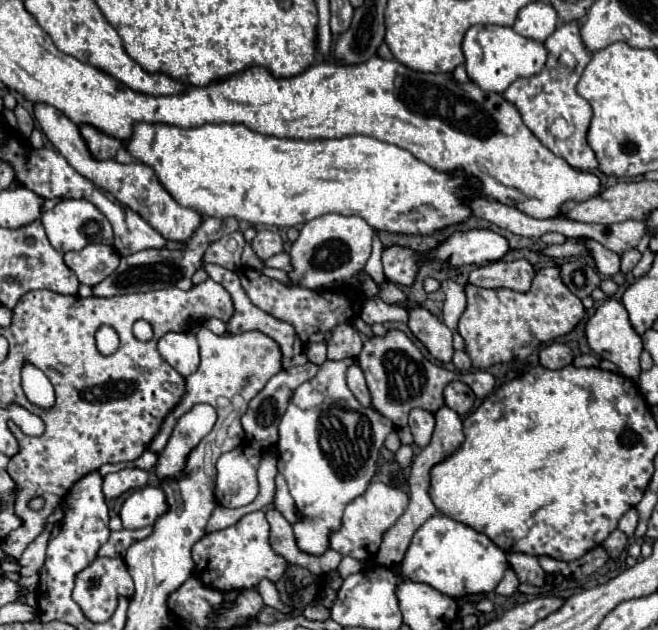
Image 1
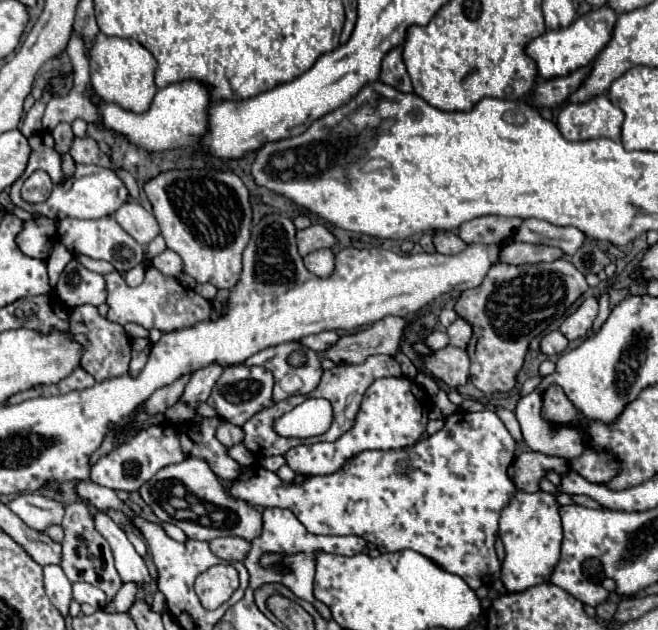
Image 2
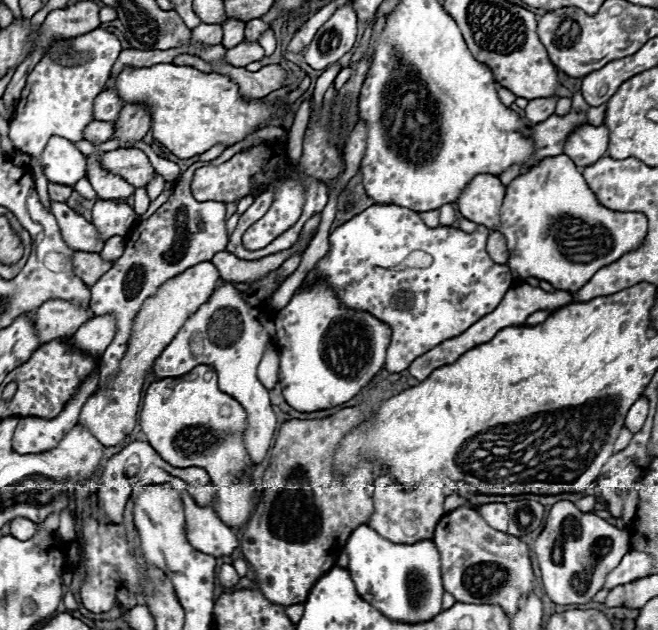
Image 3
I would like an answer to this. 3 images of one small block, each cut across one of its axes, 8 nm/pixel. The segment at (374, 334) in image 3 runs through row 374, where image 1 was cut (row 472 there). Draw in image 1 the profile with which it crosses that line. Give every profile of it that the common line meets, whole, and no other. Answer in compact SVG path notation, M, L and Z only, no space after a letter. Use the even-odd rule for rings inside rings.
M326 360L312 380L300 384L294 390L288 410L280 422L278 472L284 474L290 494L296 500L298 514L302 516L302 520L294 524L294 534L298 540L298 548L308 554L322 554L330 548L330 532L338 530L346 504L364 494L376 472L376 460L384 438L388 436L388 432L394 430L394 424L388 418L384 418L374 408L364 408L354 398L354 394L350 394L350 388L346 386L346 366L350 366L350 362L354 360Z

